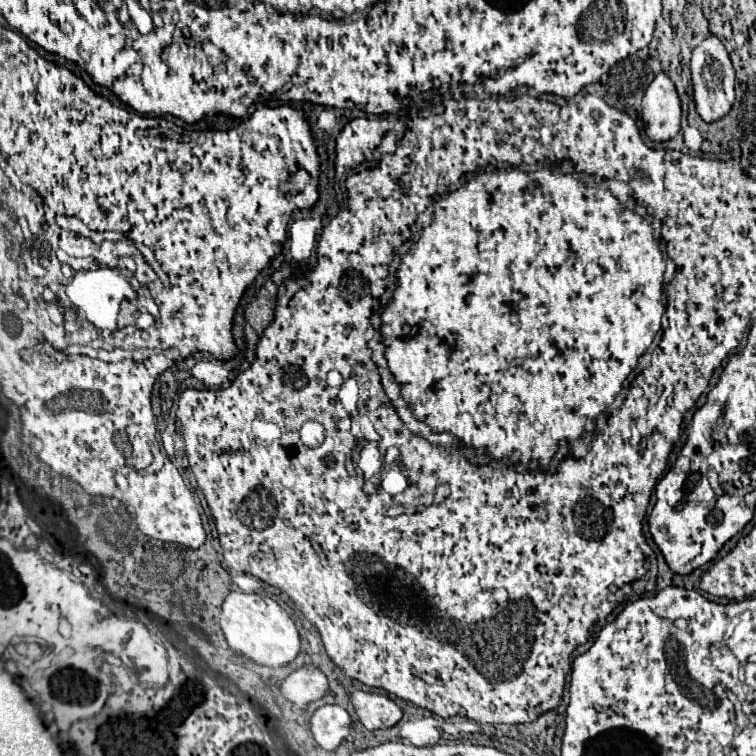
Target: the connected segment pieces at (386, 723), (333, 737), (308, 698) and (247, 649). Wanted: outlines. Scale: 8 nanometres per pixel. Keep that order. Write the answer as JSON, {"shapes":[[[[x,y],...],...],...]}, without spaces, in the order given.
{"shapes":[[[[354,691],[350,695],[350,701],[356,709],[360,723],[370,731],[394,727],[402,719],[402,709],[388,695]]],[[[322,705],[312,715],[310,729],[320,747],[334,751],[350,735],[352,719],[340,705]]],[[[304,665],[298,671],[290,673],[280,689],[284,697],[296,707],[306,707],[308,703],[318,701],[328,693],[328,679],[318,667]]],[[[232,591],[222,603],[220,627],[232,651],[268,667],[282,667],[300,653],[300,635],[290,615],[270,597]]]]}

